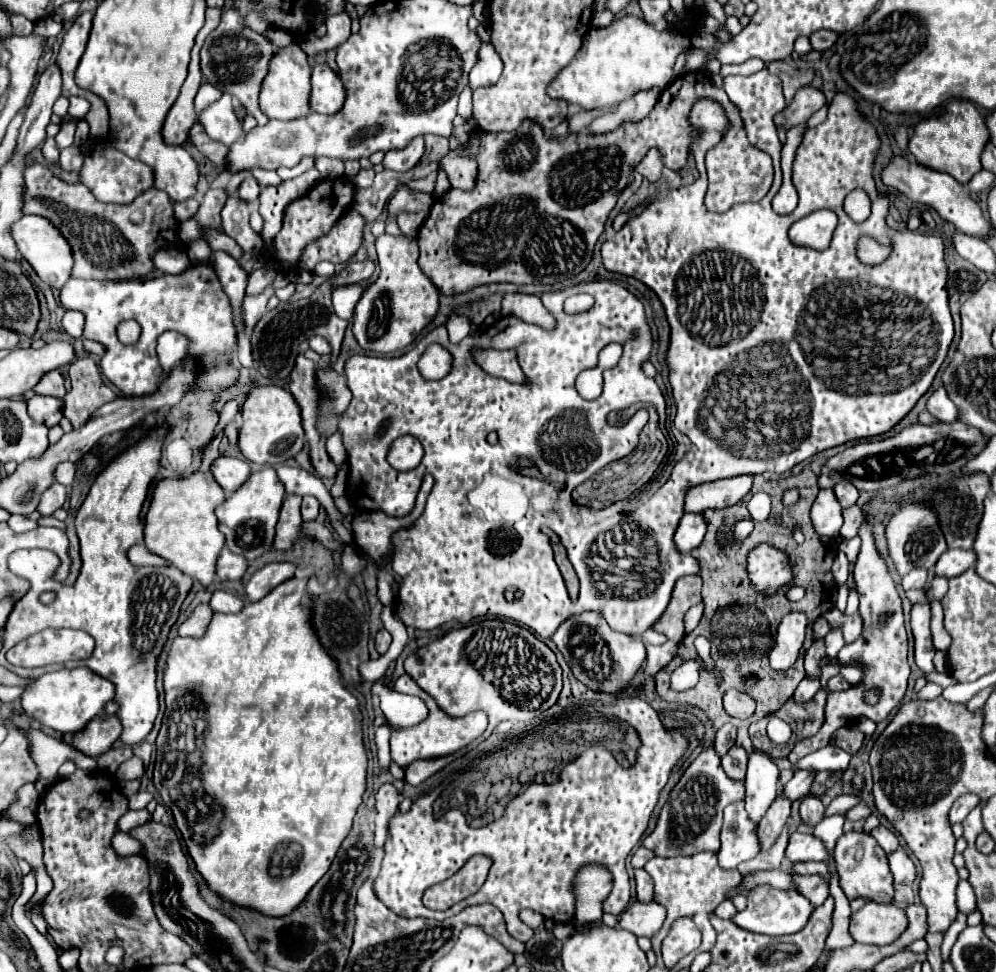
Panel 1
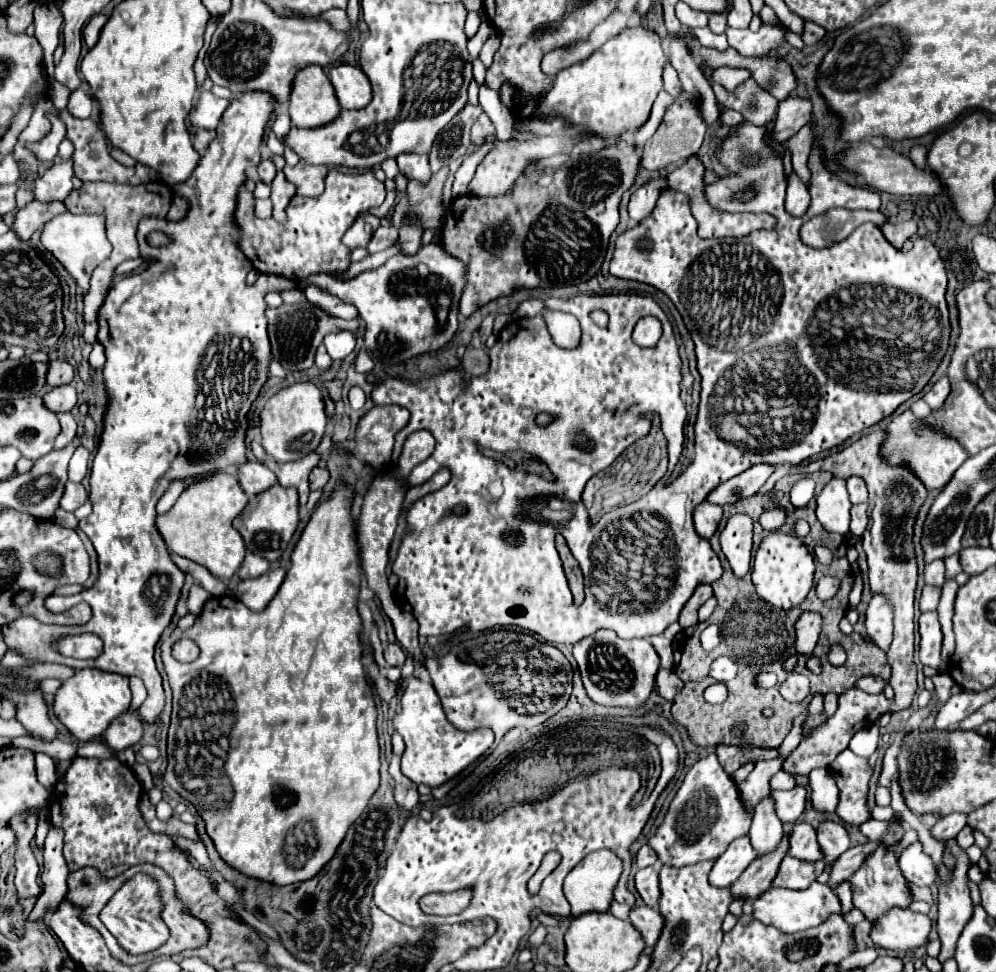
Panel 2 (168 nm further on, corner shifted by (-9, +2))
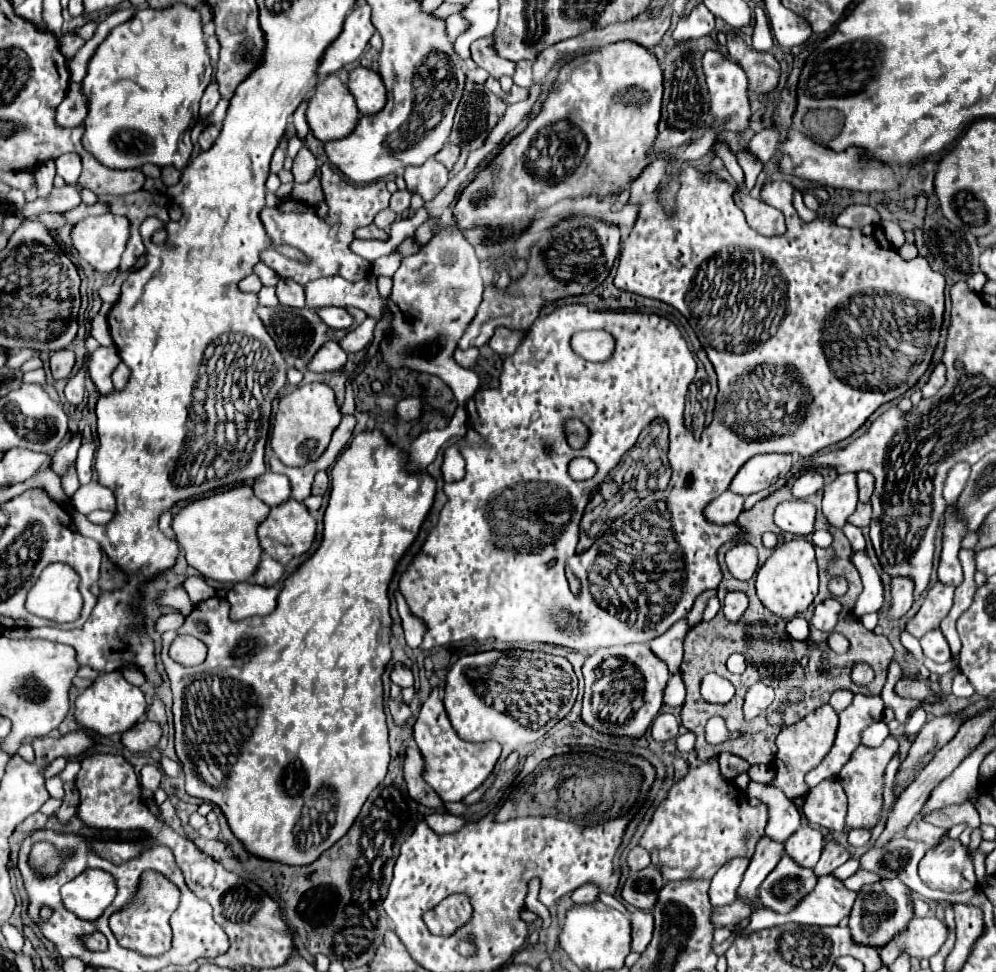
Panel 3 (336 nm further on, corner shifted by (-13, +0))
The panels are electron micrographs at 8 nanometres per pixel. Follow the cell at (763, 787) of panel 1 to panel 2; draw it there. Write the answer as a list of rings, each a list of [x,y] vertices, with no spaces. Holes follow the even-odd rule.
[[[766,795],[756,807],[754,817],[750,825],[750,841],[752,847],[758,851],[758,855],[774,851],[774,847],[782,839],[782,821],[774,815],[774,799],[772,795]]]

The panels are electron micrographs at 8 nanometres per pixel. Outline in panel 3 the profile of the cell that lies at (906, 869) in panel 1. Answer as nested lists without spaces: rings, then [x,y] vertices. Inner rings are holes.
[[[946,839],[938,849],[928,851],[920,861],[920,879],[946,893],[962,893],[978,887],[972,859],[960,839]]]

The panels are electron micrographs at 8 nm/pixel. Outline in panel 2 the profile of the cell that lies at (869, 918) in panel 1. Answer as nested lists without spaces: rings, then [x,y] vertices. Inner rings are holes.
[[[890,909],[870,931],[870,939],[876,947],[888,951],[916,951],[930,933],[930,919],[928,915],[914,913],[910,909]]]

